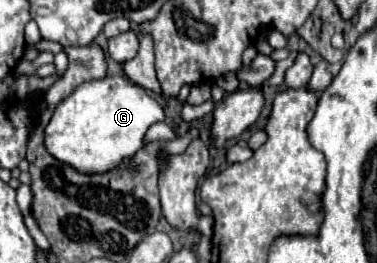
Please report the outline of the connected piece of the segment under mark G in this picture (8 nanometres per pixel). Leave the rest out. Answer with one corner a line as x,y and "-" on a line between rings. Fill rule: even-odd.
105,76
101,80
83,82
55,106
45,126
45,148
53,158
79,172
107,172
119,166
125,156
133,156
145,146
143,136
147,128
161,120
163,110
145,88
123,76

